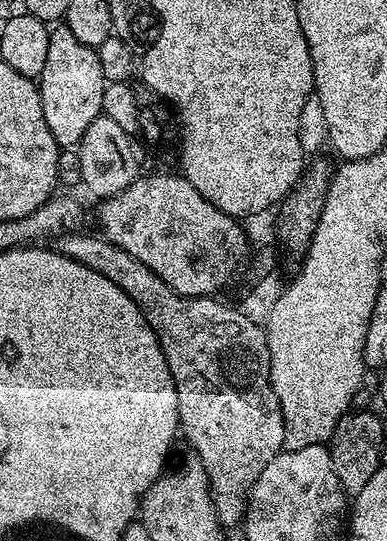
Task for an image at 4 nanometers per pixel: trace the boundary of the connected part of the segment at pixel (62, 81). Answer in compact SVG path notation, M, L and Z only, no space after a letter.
M54 26L49 32L47 62L43 65L39 90L43 101L43 121L47 121L47 129L51 129L51 137L55 137L58 148L76 148L87 125L103 113L101 106L105 84L97 48L83 45L83 41L78 41L69 27Z

